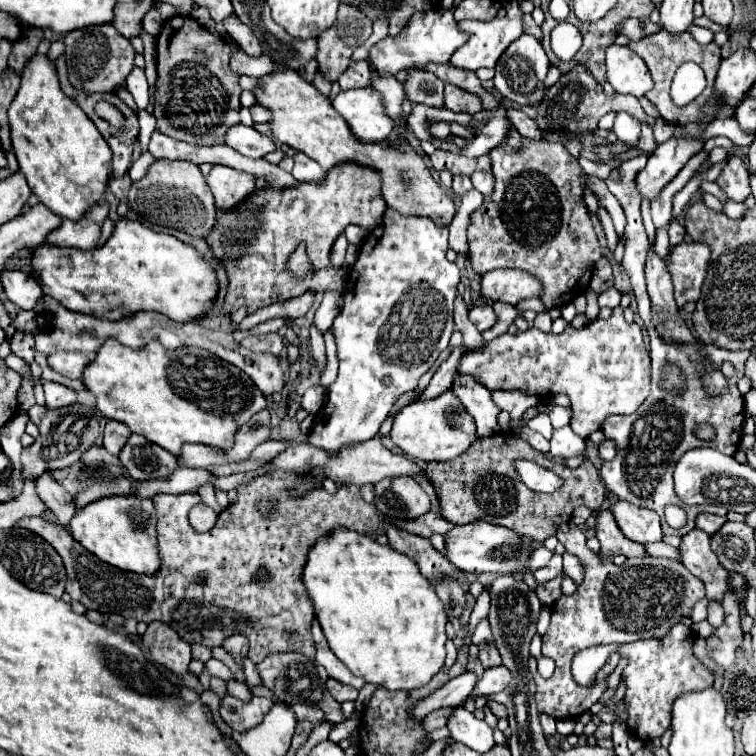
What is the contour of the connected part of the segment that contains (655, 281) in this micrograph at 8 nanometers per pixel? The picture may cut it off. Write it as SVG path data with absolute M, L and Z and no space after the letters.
M654 242L648 248L646 260L646 284L648 294L652 300L652 314L656 330L664 340L674 342L696 342L692 332L686 328L684 320L678 314L678 306L674 302L674 288L672 278L668 276L668 268L664 268L664 258L654 252Z

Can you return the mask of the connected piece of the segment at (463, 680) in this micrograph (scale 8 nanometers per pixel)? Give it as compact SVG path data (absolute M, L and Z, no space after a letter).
M466 670L464 674L452 678L448 684L444 684L440 690L436 690L432 696L420 700L414 708L414 716L416 718L424 718L428 716L430 712L438 710L438 708L444 708L444 706L458 706L460 702L466 700L466 696L474 690L476 686L476 674Z

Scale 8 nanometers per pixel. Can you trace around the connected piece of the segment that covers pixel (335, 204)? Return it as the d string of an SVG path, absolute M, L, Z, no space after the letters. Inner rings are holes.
M340 164L332 168L326 180L320 184L298 184L298 188L286 190L262 188L234 210L220 212L216 228L210 232L206 242L230 276L224 312L232 314L240 306L246 306L252 314L258 308L302 296L308 290L342 290L348 272L332 270L332 264L328 264L332 242L350 224L364 230L372 230L376 224L380 224L386 212L386 202L380 190L380 176L370 168ZM300 244L306 246L314 272L296 278L288 270L288 256Z

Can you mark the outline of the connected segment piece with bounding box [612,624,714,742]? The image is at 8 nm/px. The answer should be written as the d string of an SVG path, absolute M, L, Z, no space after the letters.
M676 624L668 636L660 640L636 640L632 644L612 644L612 652L618 652L628 660L624 668L626 682L626 704L628 704L628 728L640 740L648 742L660 738L670 728L670 708L674 698L696 690L712 686L714 678L706 666L692 652L694 634L688 626Z

